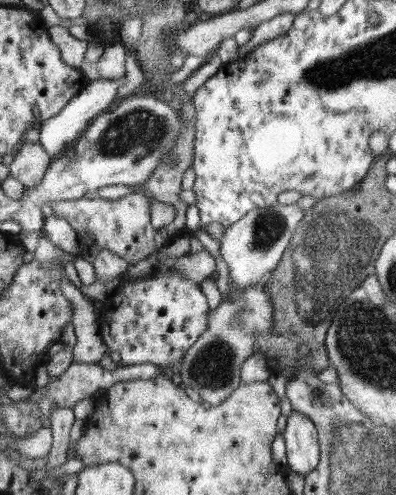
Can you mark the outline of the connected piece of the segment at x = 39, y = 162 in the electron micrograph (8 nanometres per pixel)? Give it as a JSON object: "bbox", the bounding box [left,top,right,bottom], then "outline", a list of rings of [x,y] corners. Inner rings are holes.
{"bbox":[9,140,51,188],"outline":[[[25,140],[19,144],[19,152],[13,156],[9,164],[9,176],[19,180],[23,188],[33,188],[41,182],[49,162],[51,158],[47,156],[47,152],[43,152],[39,142],[31,144]]]}

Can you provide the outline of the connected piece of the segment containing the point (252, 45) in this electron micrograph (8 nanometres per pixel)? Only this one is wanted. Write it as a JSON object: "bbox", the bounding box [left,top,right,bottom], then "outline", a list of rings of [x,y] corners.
{"bbox":[239,12,295,58],"outline":[[[283,12],[283,14],[273,16],[273,18],[267,20],[265,24],[261,22],[259,26],[255,26],[255,28],[251,30],[249,42],[239,48],[239,56],[243,58],[243,56],[251,54],[259,44],[263,44],[263,42],[267,42],[267,40],[273,40],[273,38],[285,34],[285,32],[293,26],[293,20],[295,20],[295,14],[293,14],[293,12]]]}

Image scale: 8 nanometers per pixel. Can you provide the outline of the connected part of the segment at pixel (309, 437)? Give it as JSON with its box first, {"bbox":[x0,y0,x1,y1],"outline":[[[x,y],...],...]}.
{"bbox":[281,410,321,478],"outline":[[[291,410],[291,414],[287,416],[285,432],[281,434],[287,450],[287,466],[303,478],[319,466],[321,452],[317,450],[321,448],[317,448],[319,434],[315,434],[315,430],[317,428],[313,428],[311,418]]]}

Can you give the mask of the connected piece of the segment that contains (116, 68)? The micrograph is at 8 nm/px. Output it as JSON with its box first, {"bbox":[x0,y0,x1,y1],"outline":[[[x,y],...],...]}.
{"bbox":[81,44,125,80],"outline":[[[123,44],[105,46],[97,64],[81,64],[87,80],[121,80],[125,76],[125,48]]]}

